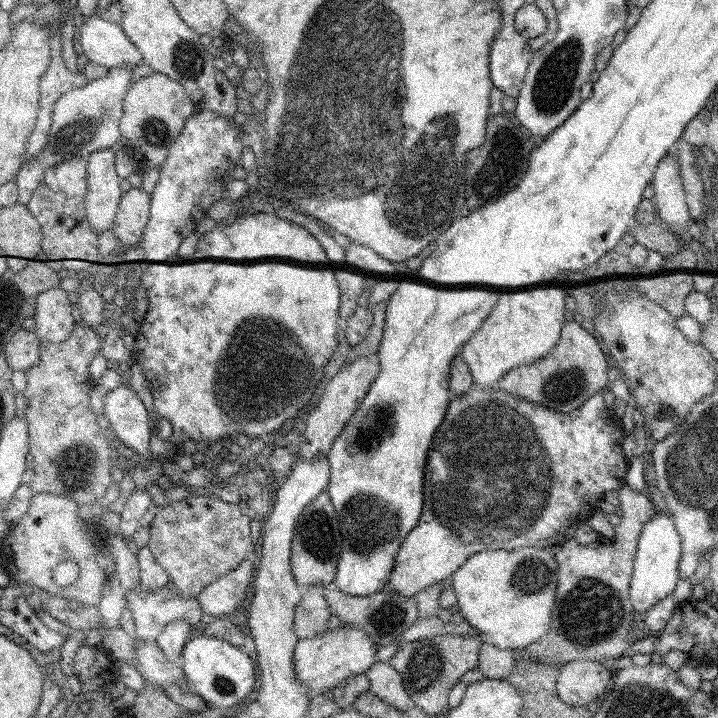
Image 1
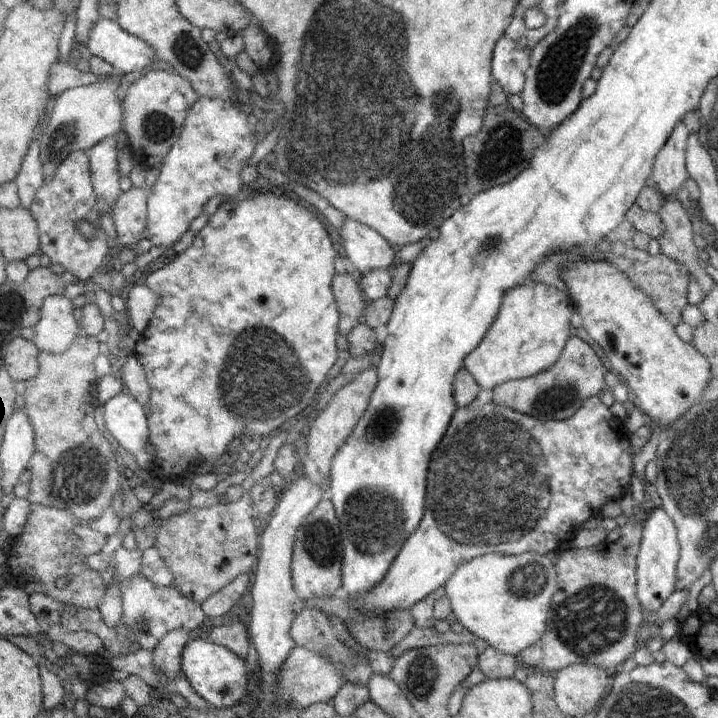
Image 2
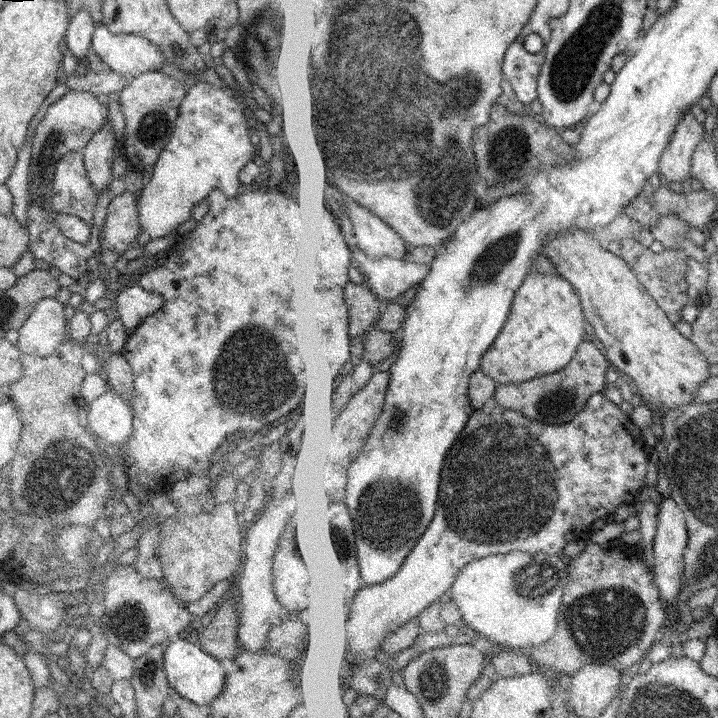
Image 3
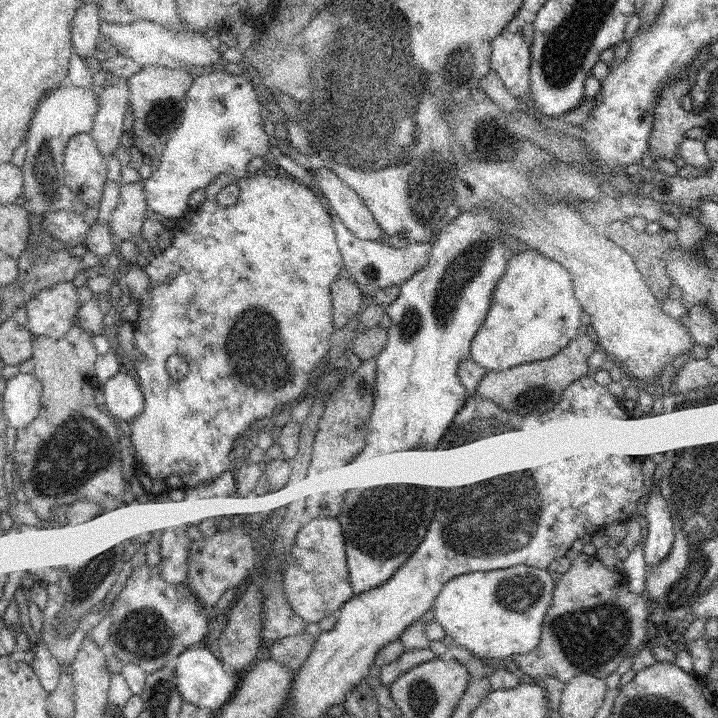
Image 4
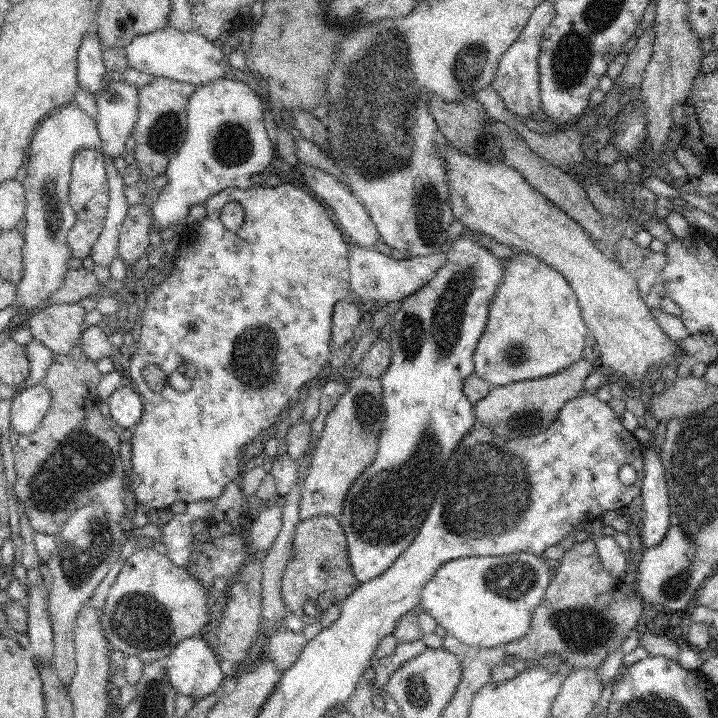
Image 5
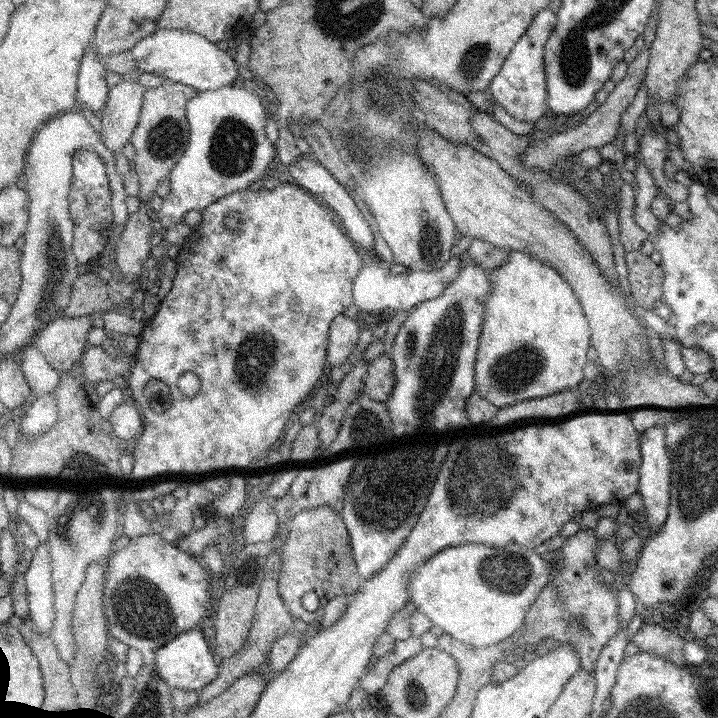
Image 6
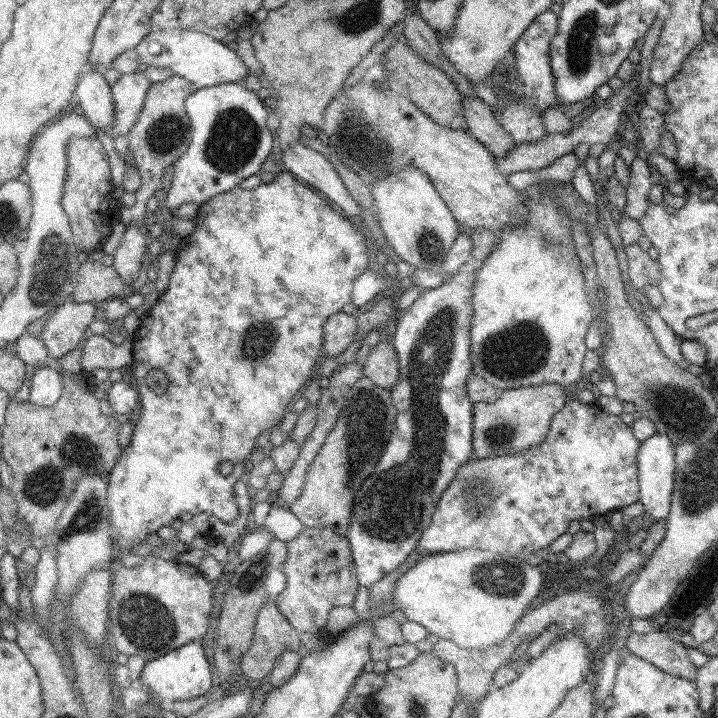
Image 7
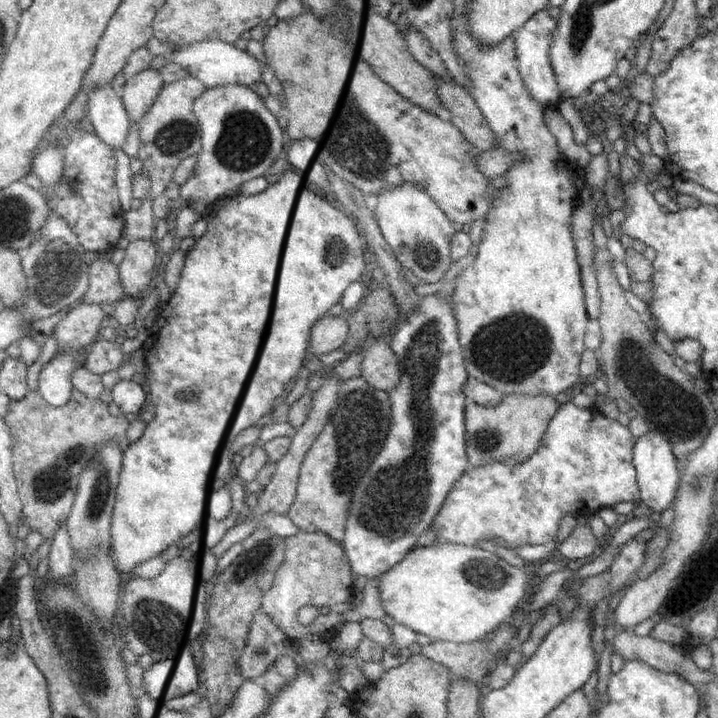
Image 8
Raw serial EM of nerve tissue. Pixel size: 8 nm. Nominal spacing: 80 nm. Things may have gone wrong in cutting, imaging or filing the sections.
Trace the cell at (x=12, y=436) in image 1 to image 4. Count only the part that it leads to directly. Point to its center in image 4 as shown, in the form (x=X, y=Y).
(x=23, y=404)

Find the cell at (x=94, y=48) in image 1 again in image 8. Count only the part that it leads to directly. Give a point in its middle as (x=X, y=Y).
(x=216, y=63)

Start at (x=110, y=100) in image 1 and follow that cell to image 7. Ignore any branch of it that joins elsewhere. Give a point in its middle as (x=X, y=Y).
(x=49, y=263)

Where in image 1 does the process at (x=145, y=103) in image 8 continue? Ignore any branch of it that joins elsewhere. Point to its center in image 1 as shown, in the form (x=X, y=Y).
(x=103, y=197)

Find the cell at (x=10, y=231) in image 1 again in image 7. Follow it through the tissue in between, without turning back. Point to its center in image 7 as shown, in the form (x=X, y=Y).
(x=0, y=266)

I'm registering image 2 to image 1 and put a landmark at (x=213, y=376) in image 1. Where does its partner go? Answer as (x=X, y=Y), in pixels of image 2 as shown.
(x=213, y=383)

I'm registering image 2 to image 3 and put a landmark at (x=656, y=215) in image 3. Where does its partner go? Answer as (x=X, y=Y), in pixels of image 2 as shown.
(x=652, y=215)

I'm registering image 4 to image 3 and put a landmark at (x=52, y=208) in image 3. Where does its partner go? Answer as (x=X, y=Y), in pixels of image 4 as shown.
(x=58, y=188)

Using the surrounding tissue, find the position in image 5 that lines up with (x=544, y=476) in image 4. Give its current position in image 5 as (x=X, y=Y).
(x=541, y=460)

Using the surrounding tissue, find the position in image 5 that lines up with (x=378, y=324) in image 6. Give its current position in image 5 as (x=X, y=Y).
(x=377, y=312)

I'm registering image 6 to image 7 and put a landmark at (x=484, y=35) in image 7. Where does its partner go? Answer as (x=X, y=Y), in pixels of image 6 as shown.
(x=484, y=38)

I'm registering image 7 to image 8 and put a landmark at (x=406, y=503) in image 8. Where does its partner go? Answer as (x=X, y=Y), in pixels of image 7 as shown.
(x=412, y=505)

